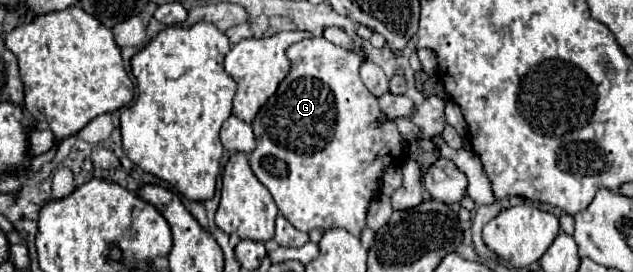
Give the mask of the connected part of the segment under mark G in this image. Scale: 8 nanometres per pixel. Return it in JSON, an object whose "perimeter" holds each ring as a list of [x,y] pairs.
{"perimeter":[[[307,38],[287,48],[291,70],[279,84],[277,92],[259,108],[253,120],[253,132],[257,148],[249,154],[249,164],[257,180],[271,192],[279,214],[285,216],[297,230],[309,232],[313,228],[343,226],[347,232],[359,236],[365,228],[367,208],[371,198],[379,190],[379,178],[387,166],[401,164],[405,160],[401,148],[401,136],[393,120],[381,120],[377,98],[369,94],[359,78],[361,58],[331,46],[325,38]]]}

